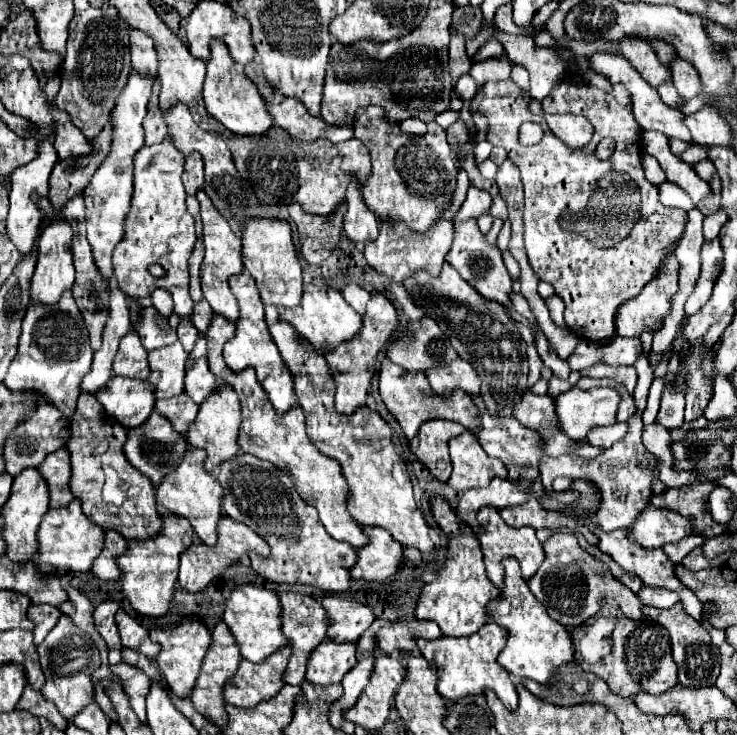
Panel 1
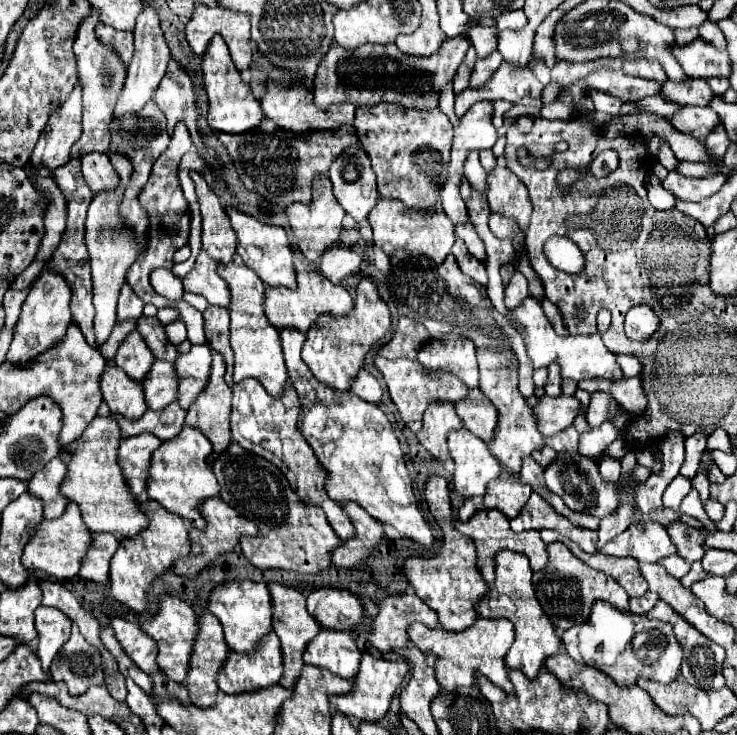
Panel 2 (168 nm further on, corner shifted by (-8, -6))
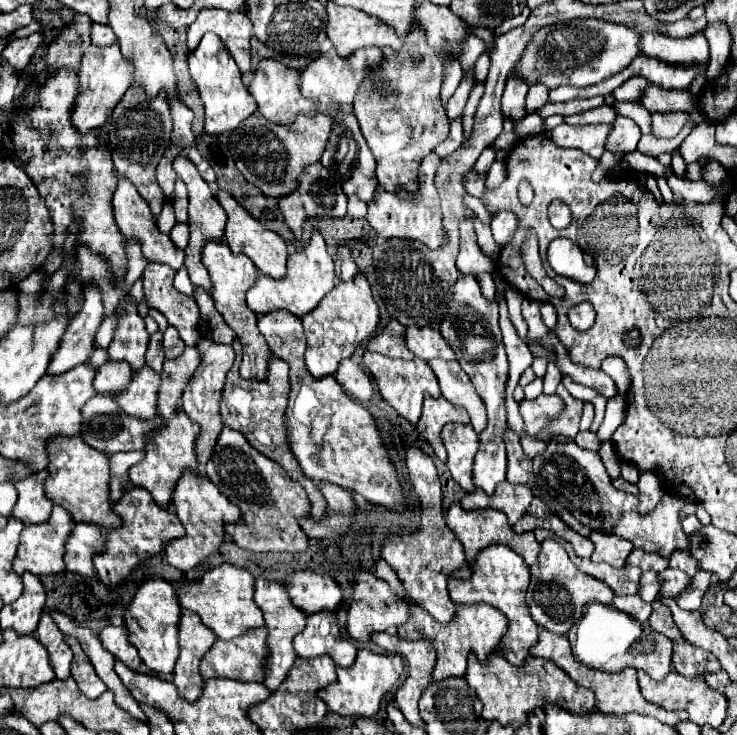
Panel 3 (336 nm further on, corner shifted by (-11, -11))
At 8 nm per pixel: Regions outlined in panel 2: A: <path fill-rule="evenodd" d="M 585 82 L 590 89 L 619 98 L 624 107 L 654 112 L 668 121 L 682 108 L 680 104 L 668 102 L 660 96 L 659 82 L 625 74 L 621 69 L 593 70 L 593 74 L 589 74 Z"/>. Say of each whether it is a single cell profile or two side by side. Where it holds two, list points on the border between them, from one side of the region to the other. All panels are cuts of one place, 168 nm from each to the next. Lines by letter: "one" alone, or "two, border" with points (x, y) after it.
A: two, border (658, 94), (640, 98), (623, 102)

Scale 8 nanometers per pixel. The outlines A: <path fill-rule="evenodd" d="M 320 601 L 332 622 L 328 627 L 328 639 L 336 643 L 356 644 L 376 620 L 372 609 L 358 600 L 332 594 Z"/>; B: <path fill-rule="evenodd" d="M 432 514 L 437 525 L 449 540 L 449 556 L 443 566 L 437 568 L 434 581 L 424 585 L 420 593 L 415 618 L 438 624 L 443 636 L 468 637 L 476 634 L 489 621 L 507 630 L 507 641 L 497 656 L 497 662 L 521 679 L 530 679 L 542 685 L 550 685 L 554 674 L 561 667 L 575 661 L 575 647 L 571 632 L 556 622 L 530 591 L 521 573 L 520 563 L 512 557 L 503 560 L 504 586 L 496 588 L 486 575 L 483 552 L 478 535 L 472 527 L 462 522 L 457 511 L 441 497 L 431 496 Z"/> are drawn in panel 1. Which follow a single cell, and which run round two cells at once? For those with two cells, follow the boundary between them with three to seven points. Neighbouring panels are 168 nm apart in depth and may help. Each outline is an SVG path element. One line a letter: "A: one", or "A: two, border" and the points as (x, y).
A: one
B: two, border (501, 589), (499, 595), (487, 605), (491, 620)

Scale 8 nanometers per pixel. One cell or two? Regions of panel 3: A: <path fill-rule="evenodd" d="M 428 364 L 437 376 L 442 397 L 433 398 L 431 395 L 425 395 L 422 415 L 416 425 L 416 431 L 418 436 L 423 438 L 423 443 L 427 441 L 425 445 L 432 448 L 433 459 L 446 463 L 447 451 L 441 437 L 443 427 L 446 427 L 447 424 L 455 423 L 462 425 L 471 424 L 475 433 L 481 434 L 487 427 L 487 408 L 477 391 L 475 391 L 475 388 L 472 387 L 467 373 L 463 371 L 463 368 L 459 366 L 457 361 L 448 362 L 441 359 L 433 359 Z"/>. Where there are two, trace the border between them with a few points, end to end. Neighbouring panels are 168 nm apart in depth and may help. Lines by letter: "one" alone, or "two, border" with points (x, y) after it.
A: two, border (442, 397), (454, 406), (462, 409), (468, 415), (470, 423)

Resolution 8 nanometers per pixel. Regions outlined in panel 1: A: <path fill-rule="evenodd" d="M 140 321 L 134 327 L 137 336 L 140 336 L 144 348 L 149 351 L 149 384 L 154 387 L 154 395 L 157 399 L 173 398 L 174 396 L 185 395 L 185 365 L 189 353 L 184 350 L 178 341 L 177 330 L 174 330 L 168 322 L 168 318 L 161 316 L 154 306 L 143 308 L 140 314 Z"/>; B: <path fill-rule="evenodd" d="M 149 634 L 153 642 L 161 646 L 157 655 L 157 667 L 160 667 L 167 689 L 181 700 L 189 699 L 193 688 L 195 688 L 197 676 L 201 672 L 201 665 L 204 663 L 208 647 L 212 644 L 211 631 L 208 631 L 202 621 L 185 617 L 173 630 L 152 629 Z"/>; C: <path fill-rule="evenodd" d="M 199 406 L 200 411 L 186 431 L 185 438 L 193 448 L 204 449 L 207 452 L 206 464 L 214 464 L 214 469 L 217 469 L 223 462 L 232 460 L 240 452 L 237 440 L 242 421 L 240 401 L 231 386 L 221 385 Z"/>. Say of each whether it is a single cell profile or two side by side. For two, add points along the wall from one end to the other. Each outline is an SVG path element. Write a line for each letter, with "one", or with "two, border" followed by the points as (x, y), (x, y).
A: two, border (177, 341), (163, 346), (149, 351)
B: one
C: one

